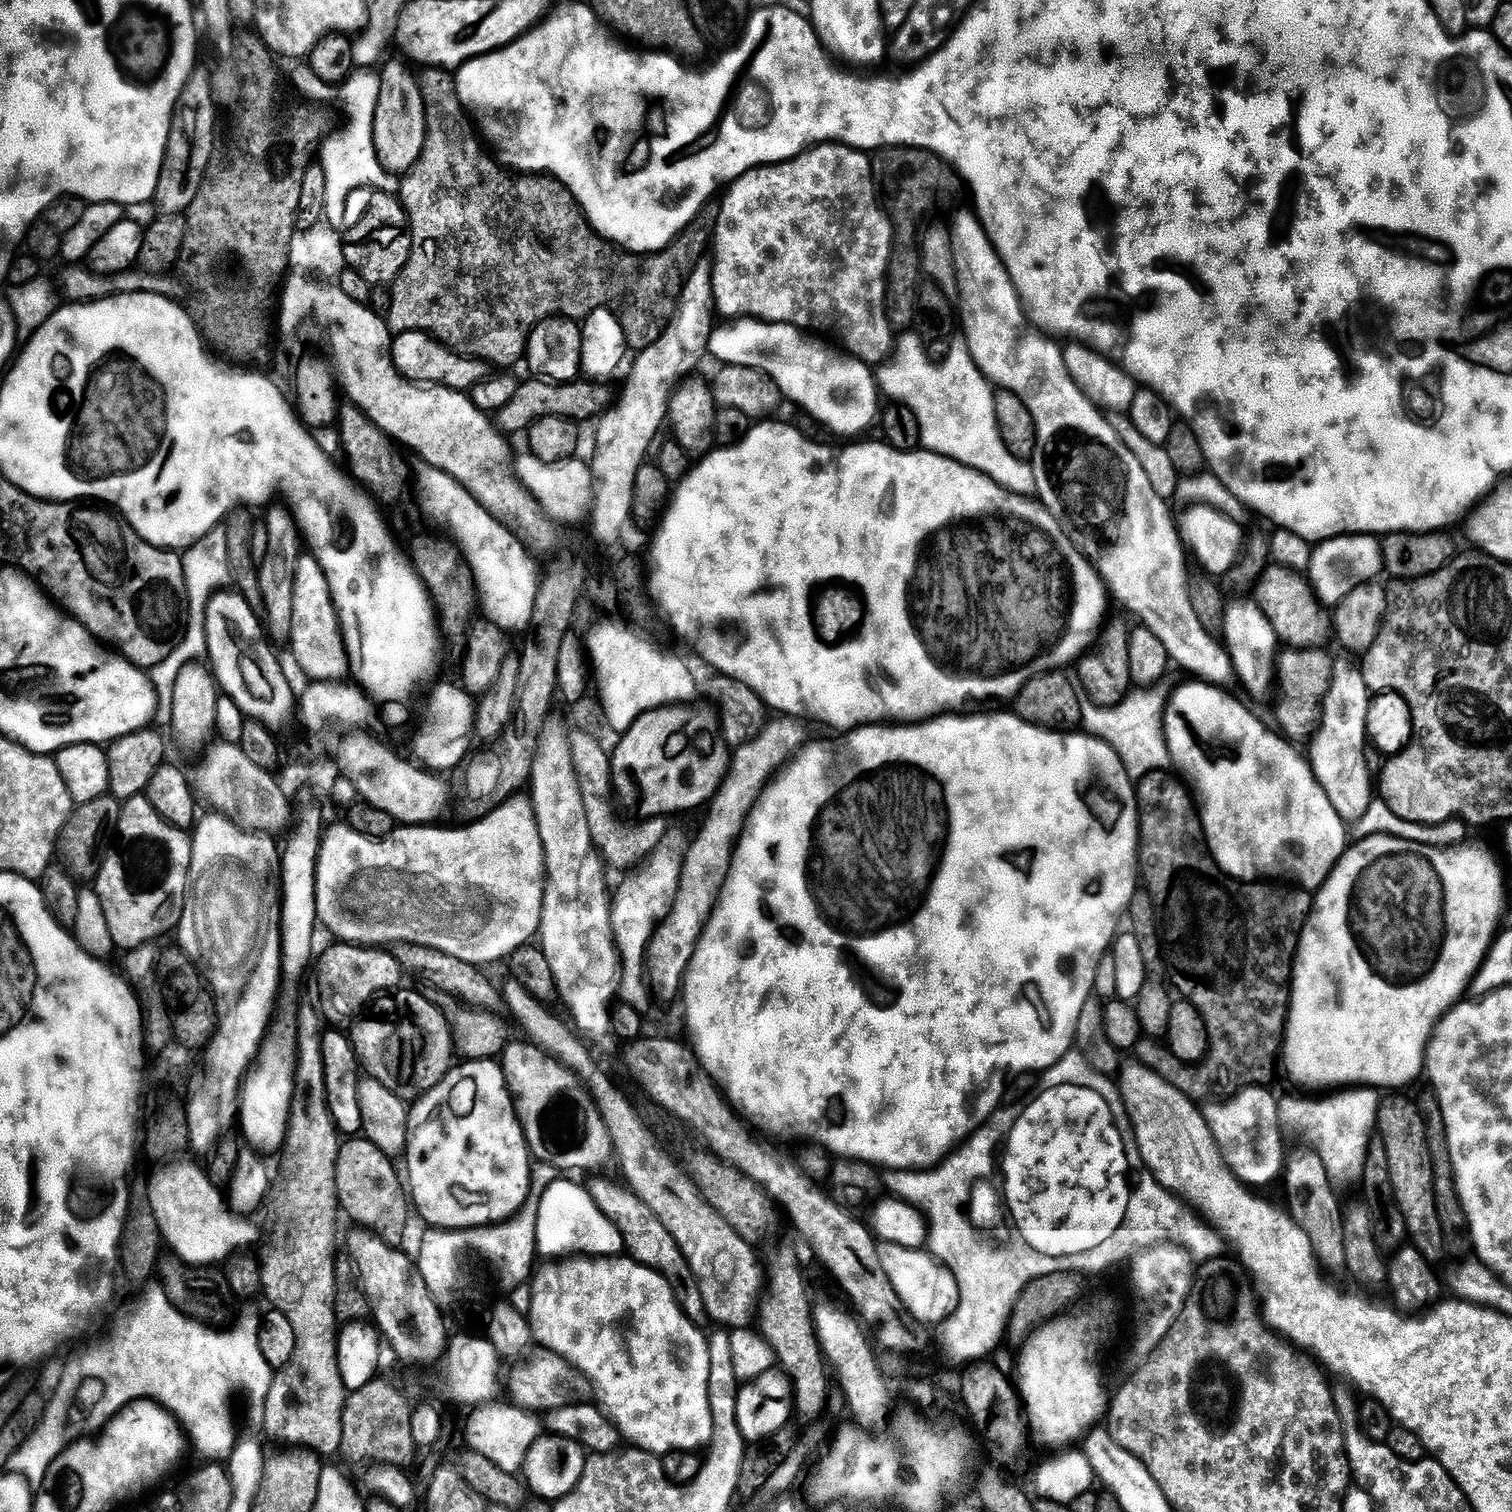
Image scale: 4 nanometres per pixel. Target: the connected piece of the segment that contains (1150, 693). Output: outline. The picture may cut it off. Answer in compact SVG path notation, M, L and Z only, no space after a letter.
M1163 686L1149 687L1147 690L1129 691L1120 704L1112 708L1096 705L1092 700L1081 699L1083 731L1097 740L1106 742L1118 754L1122 766L1133 776L1150 776L1163 773L1164 767L1172 764L1168 744L1164 741L1164 710L1170 695Z

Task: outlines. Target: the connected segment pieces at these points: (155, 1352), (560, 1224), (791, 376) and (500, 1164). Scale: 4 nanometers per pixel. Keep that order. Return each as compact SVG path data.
M152 1286L144 1293L144 1298L141 1300L140 1305L132 1312L132 1317L105 1342L101 1348L96 1348L93 1352L88 1352L85 1356L77 1358L73 1364L68 1364L64 1368L64 1373L60 1376L60 1381L56 1384L56 1389L52 1392L52 1400L47 1401L44 1409L44 1417L42 1422L34 1430L34 1434L30 1434L30 1438L26 1442L26 1446L22 1446L22 1450L18 1450L18 1454L14 1454L14 1458L10 1458L8 1468L11 1469L15 1475L20 1476L21 1479L28 1482L32 1486L43 1485L44 1479L48 1476L53 1462L59 1458L70 1445L75 1444L76 1441L85 1438L92 1438L97 1435L108 1423L116 1417L129 1404L135 1403L137 1400L150 1400L155 1401L157 1404L163 1406L179 1423L182 1425L183 1431L186 1433L187 1439L190 1441L194 1436L195 1440L191 1443L194 1445L195 1450L201 1452L205 1457L203 1458L208 1462L228 1462L231 1458L232 1452L235 1450L238 1443L238 1435L236 1436L236 1428L232 1425L232 1416L228 1413L228 1399L232 1396L232 1387L237 1384L240 1388L249 1388L252 1391L252 1400L256 1406L263 1406L266 1398L270 1394L270 1386L272 1385L272 1378L274 1369L266 1362L266 1358L262 1356L262 1350L259 1349L259 1334L255 1327L252 1328L236 1328L233 1332L229 1330L213 1330L196 1320L188 1320L178 1309L168 1301L168 1295L164 1293L164 1289L159 1286Z
M561 1178L554 1182L544 1194L538 1206L536 1251L543 1256L562 1256L558 1258L616 1258L625 1251L622 1234L594 1203L587 1189L575 1184L575 1179Z
M747 318L733 324L736 325L730 328L713 327L709 338L708 352L711 358L721 360L721 365L765 372L776 383L781 397L788 399L789 396L822 427L840 436L863 437L860 435L877 423L878 380L869 365L835 347L827 348L823 339L789 324L768 324L764 320Z
M465 1059L463 1063L468 1067L466 1072L472 1072L472 1076L456 1086L456 1112L450 1110L450 1120L446 1118L444 1122L426 1124L416 1134L414 1142L407 1144L406 1184L410 1189L410 1200L415 1211L420 1211L425 1225L433 1229L465 1230L502 1224L523 1207L531 1190L534 1160L512 1105L512 1096L508 1093L503 1067L492 1068L492 1060Z

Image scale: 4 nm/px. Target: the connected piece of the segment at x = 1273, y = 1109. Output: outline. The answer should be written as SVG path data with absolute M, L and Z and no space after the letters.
M1247 1088L1223 1102L1212 1102L1203 1109L1205 1118L1208 1120L1210 1130L1230 1166L1230 1170L1244 1184L1257 1186L1256 1184L1272 1184L1281 1179L1286 1163L1286 1147L1284 1148L1284 1136L1279 1122L1279 1106L1277 1097L1271 1096L1268 1088Z

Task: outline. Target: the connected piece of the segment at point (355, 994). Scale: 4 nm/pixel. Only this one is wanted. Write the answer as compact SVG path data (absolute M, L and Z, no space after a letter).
M341 942L333 943L333 948L328 948L320 956L320 980L324 983L324 992L328 995L328 1000L332 1003L332 1008L340 1016L352 1016L359 1010L360 1004L367 1002L371 996L376 996L379 992L391 993L401 986L396 982L396 966L400 963L395 955L386 951L383 947L360 947L356 944L346 944Z

